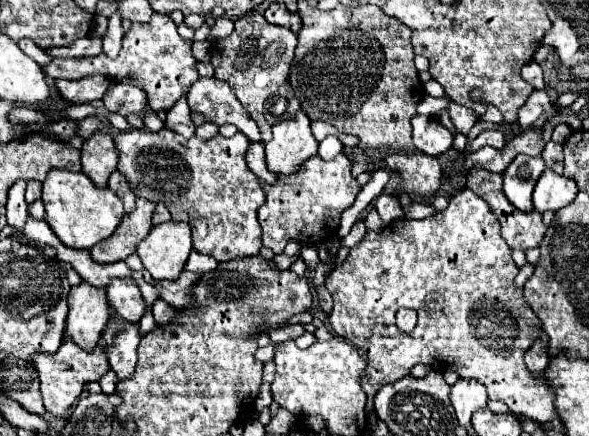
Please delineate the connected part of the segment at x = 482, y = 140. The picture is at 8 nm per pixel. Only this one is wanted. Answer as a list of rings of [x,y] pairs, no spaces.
[[[485,130],[485,132],[481,132],[481,134],[479,134],[475,140],[471,140],[471,142],[467,144],[465,152],[469,154],[469,152],[479,150],[479,148],[483,148],[483,146],[503,148],[503,146],[505,146],[505,138],[503,138],[503,134],[501,134],[499,130]]]

